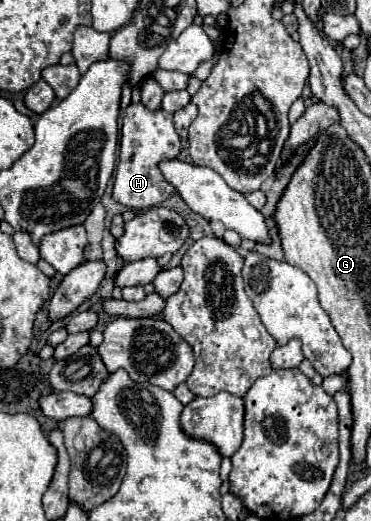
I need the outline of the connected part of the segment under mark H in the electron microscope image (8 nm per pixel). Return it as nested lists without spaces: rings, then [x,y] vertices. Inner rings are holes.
[[[131,103],[123,119],[123,135],[119,149],[119,165],[113,183],[113,199],[129,209],[147,209],[161,205],[175,189],[161,177],[157,161],[165,157],[177,157],[181,149],[181,139],[173,127],[173,115],[159,111],[149,111],[141,103]]]

